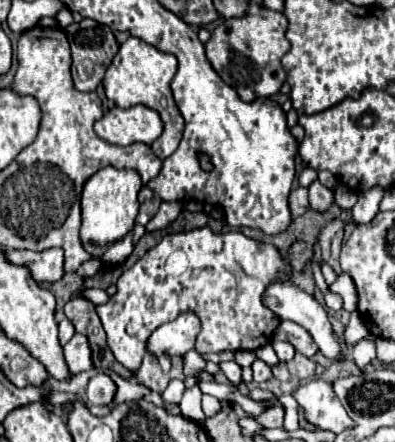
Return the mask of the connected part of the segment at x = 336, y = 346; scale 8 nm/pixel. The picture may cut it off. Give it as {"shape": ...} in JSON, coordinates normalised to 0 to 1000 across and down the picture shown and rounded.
{"shape":[[[694,638],[694,643],[678,647],[673,661],[668,661],[668,688],[673,688],[699,715],[709,715],[714,724],[739,724],[739,729],[759,733],[765,742],[775,742],[775,747],[790,756],[795,774],[805,778],[810,796],[815,796],[825,810],[856,814],[856,819],[871,814],[871,787],[866,787],[861,769],[851,765],[851,756],[846,756],[846,747],[841,747],[841,733],[835,733],[835,724],[830,724],[830,706],[825,706],[785,665],[775,665],[770,656],[759,656],[759,652],[744,647],[744,643]]]}

